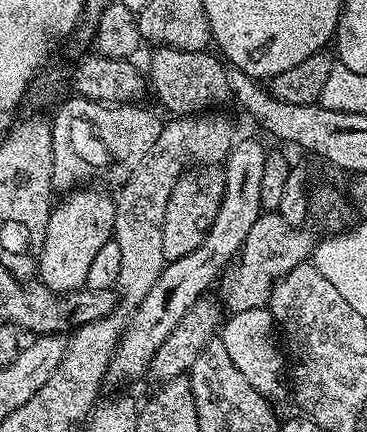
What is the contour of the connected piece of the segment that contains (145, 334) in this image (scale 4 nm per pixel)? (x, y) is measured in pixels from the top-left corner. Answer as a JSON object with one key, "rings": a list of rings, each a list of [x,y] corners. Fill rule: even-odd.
{"rings":[[[251,143],[248,147],[236,145],[227,155],[223,172],[225,173],[225,197],[221,197],[221,209],[217,209],[217,217],[205,233],[205,241],[193,249],[193,253],[185,253],[185,257],[170,260],[164,266],[161,277],[145,293],[145,301],[130,312],[127,327],[119,336],[113,357],[107,366],[106,382],[127,383],[138,375],[146,376],[151,366],[151,359],[157,349],[173,333],[177,321],[185,317],[185,313],[211,287],[211,282],[224,274],[225,268],[238,256],[245,245],[245,237],[249,237],[249,229],[257,222],[257,217],[264,212],[278,212],[281,197],[285,197],[285,181],[289,181],[292,164],[281,152],[275,151],[267,159],[267,151],[259,143]]]}

